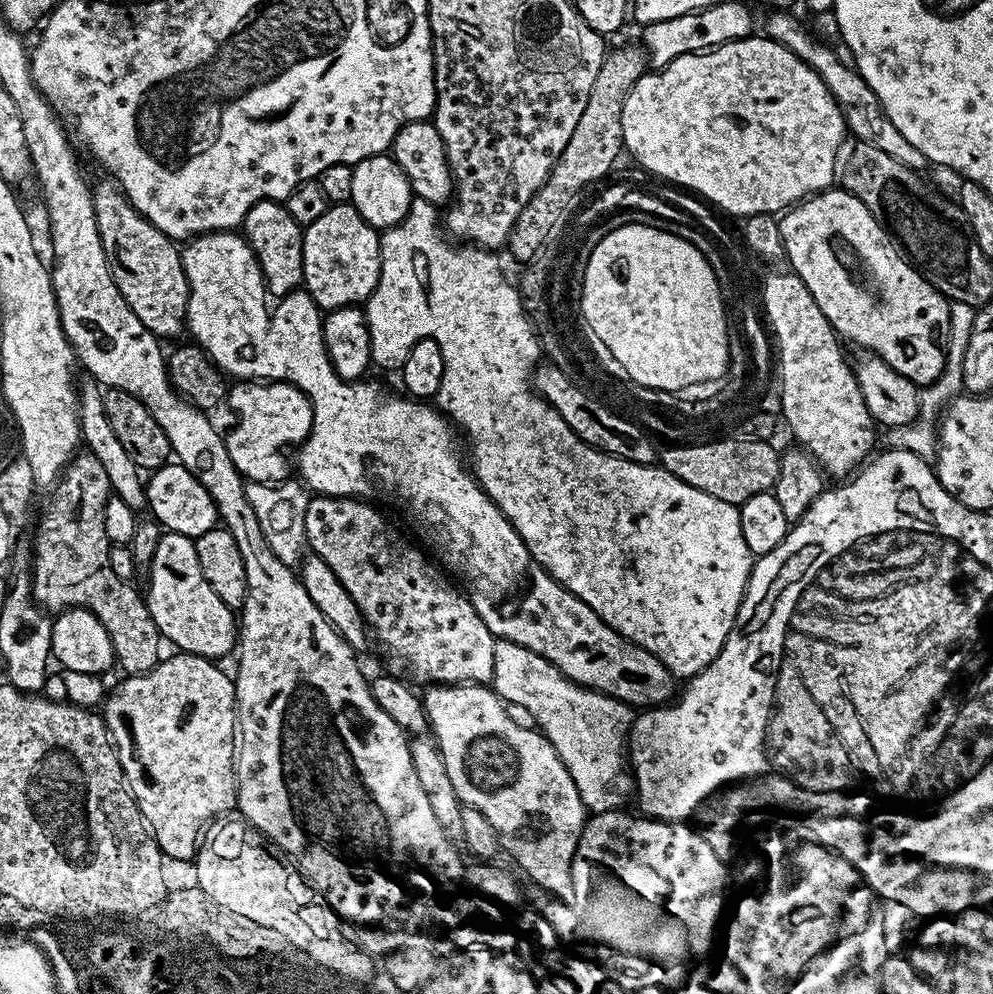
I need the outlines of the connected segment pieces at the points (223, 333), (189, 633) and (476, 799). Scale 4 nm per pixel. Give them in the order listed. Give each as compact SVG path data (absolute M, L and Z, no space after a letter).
M232 230L227 232L209 232L201 236L193 237L192 240L181 249L181 260L183 262L184 273L187 274L189 288L187 318L185 320L187 331L189 334L191 332L193 341L204 349L204 352L211 357L217 366L219 366L225 377L232 378L232 376L237 376L234 378L240 382L288 381L297 387L298 390L304 392L312 403L312 429L310 429L308 437L304 442L299 445L296 453L300 453L296 456L296 462L294 458L295 471L296 468L300 471L300 473L298 473L299 479L309 493L319 494L321 496L346 496L349 498L367 500L369 502L400 499L401 502L404 503L405 510L412 515L412 524L416 527L417 534L420 535L421 541L419 540L419 543L439 561L445 573L451 574L463 585L466 589L468 599L471 600L474 606L474 610L478 610L478 618L482 618L482 622L486 622L486 626L492 631L493 636L495 636L497 640L509 640L512 643L517 643L518 646L532 650L536 655L541 655L542 658L548 659L566 679L570 679L584 688L604 692L606 695L613 696L613 698L622 701L622 703L635 706L640 710L647 710L653 706L667 705L669 701L677 695L677 677L671 669L666 667L654 654L650 654L650 650L638 646L633 640L628 640L624 636L619 636L598 613L594 610L590 610L590 606L586 606L586 602L582 602L582 598L575 596L568 588L558 583L552 575L545 572L544 567L530 554L530 550L524 545L522 538L516 533L512 523L505 518L502 514L502 510L498 510L498 506L494 501L481 490L480 484L477 482L475 476L473 476L471 471L466 467L465 461L464 464L460 461L460 456L456 453L457 429L453 427L448 417L445 416L443 412L437 410L431 403L421 402L415 398L403 398L404 400L399 400L398 397L392 396L389 400L383 400L382 397L376 396L380 392L378 385L343 380L342 377L336 373L334 366L330 362L330 358L326 354L321 309L316 307L315 302L312 301L308 292L303 290L290 292L286 296L279 297L279 299L275 301L276 305L271 308L271 306L268 305L270 293L267 286L264 284L264 275L260 269L260 264L256 261L256 256L252 252L252 248L249 246L248 241L244 239L243 235L237 234Z
M165 531L158 542L158 550L154 550L152 565L147 568L146 576L148 576L146 603L154 618L154 626L158 626L161 637L167 643L169 640L170 643L177 644L175 647L179 651L189 652L195 656L205 656L207 660L213 662L219 661L221 659L219 656L224 656L231 648L233 651L237 647L237 617L234 615L233 609L228 608L226 602L222 602L222 598L218 598L218 594L214 594L210 582L206 582L206 578L200 569L196 542L193 537Z
M454 684L451 686L432 686L428 690L428 693L423 693L422 699L424 709L428 712L430 730L444 759L446 774L450 774L450 783L454 786L461 805L473 808L484 815L485 819L506 841L507 847L508 844L512 847L512 852L516 855L517 862L524 867L525 874L538 883L536 885L551 895L559 897L560 900L575 901L576 895L574 894L574 882L572 881L572 859L578 850L580 835L586 823L586 809L582 798L578 794L578 786L574 786L574 778L570 778L570 770L566 770L566 766L563 765L562 760L555 752L554 746L551 745L551 742L548 741L543 732L537 729L523 729L518 726L507 714L504 700L491 687L480 684Z

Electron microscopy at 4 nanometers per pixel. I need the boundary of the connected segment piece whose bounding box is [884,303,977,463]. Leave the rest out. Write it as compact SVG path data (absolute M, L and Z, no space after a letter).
M970 304L951 305L952 313L950 314L950 330L948 331L948 342L946 351L946 366L942 374L934 382L923 385L919 389L920 410L916 414L916 419L902 426L885 429L885 445L888 448L906 450L913 453L916 457L922 457L928 463L933 463L936 458L936 449L938 447L938 421L944 415L944 409L948 407L950 401L957 394L965 391L964 386L964 359L966 358L966 346L970 342L970 334L974 326L974 318L977 309Z

